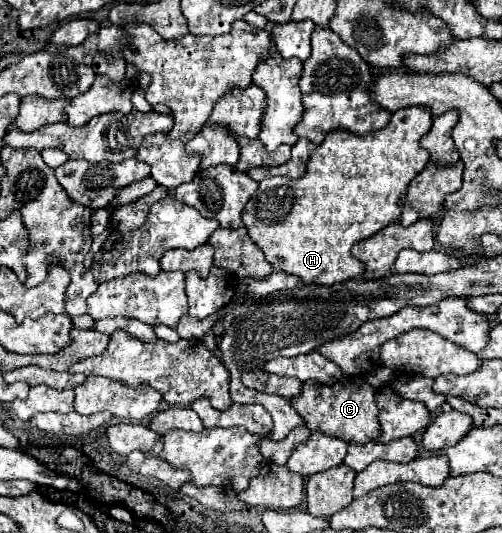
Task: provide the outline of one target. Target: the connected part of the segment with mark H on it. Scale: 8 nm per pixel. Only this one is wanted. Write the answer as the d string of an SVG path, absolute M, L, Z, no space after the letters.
M402 108L394 112L386 128L372 134L356 136L344 130L328 132L324 142L312 152L304 178L262 180L242 212L242 222L272 268L294 274L304 284L318 286L332 286L360 276L364 272L364 264L352 256L350 248L400 218L410 180L420 174L430 160L428 154L422 154L420 146L420 138L430 130L430 126L432 116L426 108Z

